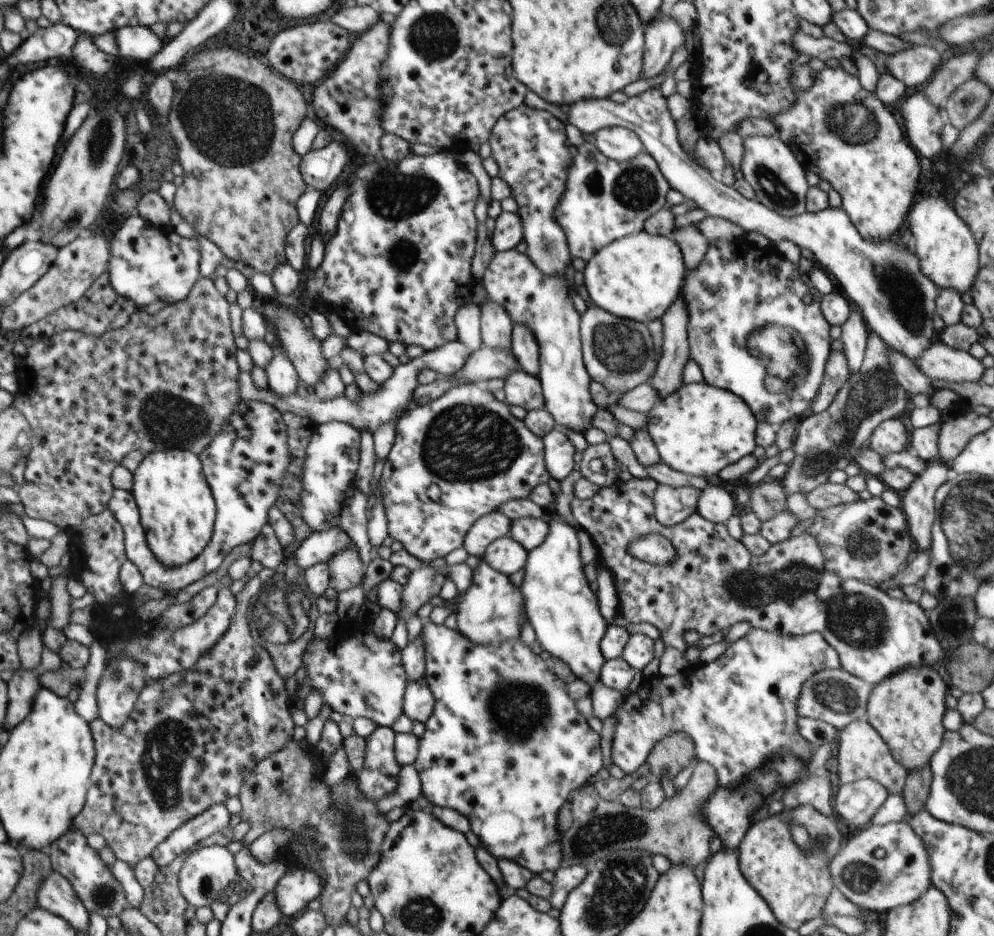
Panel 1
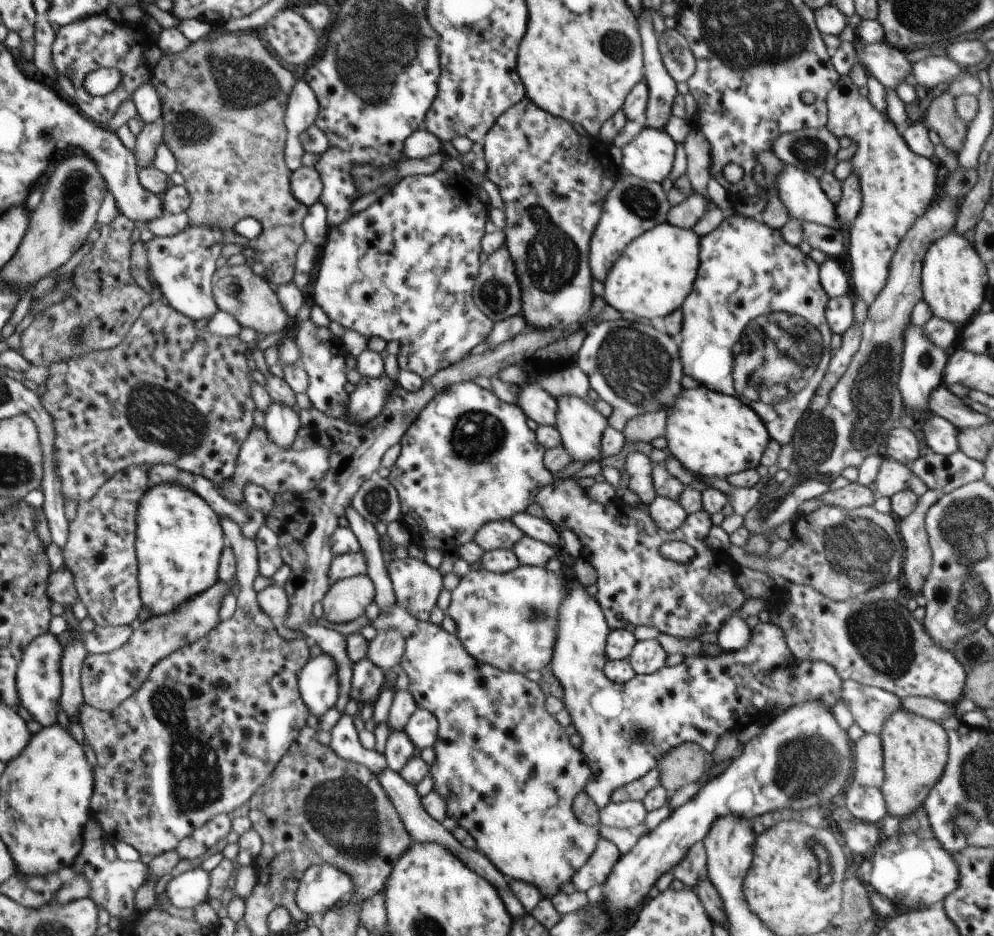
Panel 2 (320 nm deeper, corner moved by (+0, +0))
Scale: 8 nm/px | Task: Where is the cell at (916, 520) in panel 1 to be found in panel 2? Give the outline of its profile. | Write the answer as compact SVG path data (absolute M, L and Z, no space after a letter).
M924 489L917 500L916 508L909 517L898 520L899 533L904 543L904 580L910 592L920 594L923 584L932 570L933 554L925 525L925 516L938 501L934 489Z

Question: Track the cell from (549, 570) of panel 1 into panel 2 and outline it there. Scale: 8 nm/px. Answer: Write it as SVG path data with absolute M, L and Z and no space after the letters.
M576 578L574 580L567 579L568 590L562 604L559 608L558 618L559 626L556 637L556 642L553 650L553 657L549 664L552 668L554 676L559 680L564 690L563 705L570 714L571 723L577 730L577 733L582 738L582 744L579 748L581 753L585 756L585 761L588 763L592 776L585 784L585 791L588 796L596 803L599 809L603 809L611 800L610 796L615 792L616 788L620 786L626 786L628 783L634 782L639 778L642 778L649 770L656 769L658 763L667 754L668 751L675 749L682 743L696 743L700 745L705 752L713 752L714 747L717 745L719 738L728 730L736 730L741 732L748 725L753 725L763 719L763 714L766 712L766 707L772 707L777 712L783 711L785 708L792 706L793 704L800 704L808 699L821 700L830 710L841 699L841 688L843 679L836 672L833 666L830 666L824 661L809 661L804 659L798 661L791 650L788 648L785 632L777 624L772 621L762 623L760 621L753 628L753 635L748 643L747 647L740 649L739 651L724 651L719 655L692 655L687 656L675 666L665 666L656 672L649 675L635 675L632 680L628 682L615 683L612 682L603 671L604 665L607 663L608 658L606 654L607 636L609 635L610 627L607 625L607 619L602 612L601 606L595 597L590 597L586 592L586 588L583 587Z

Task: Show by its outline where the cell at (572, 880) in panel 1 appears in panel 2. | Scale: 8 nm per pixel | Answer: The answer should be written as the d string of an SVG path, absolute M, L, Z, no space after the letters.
M601 838L588 862L581 866L572 877L571 882L576 890L586 892L588 888L596 884L604 884L612 867L621 856L621 852L612 841Z

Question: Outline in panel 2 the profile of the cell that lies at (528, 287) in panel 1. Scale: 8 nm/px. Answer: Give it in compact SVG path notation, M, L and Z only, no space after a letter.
M567 396L557 400L557 426L561 446L571 456L572 462L596 461L601 456L601 438L608 425L587 400Z

